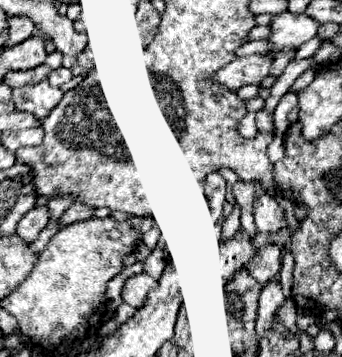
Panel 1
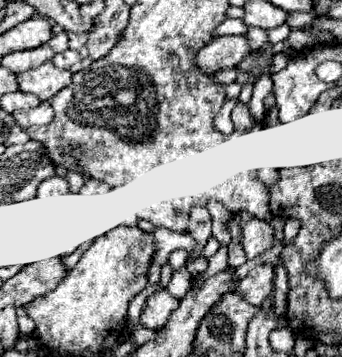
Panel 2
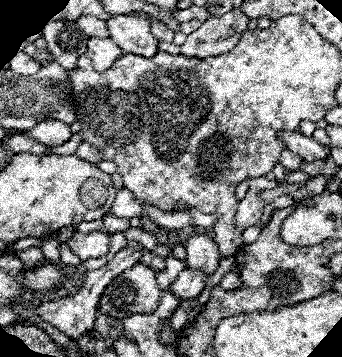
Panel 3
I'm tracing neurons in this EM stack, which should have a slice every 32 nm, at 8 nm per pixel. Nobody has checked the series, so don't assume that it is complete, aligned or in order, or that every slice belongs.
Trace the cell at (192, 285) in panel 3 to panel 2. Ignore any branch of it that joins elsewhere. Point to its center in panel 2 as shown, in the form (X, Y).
(258, 286)

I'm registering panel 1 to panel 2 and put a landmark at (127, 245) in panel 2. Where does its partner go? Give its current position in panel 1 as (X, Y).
(99, 237)

